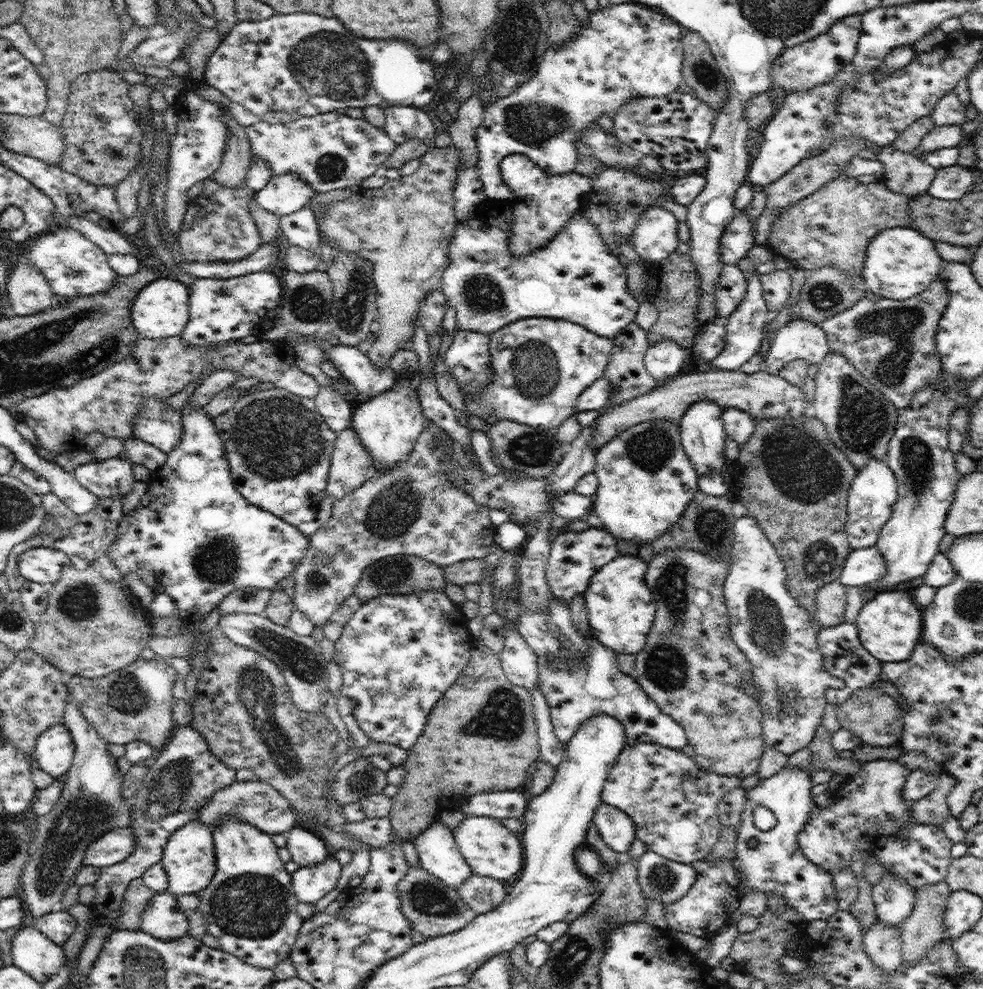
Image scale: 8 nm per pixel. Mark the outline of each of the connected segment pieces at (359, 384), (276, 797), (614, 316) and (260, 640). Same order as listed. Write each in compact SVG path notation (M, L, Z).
M332 346L326 351L326 358L342 374L343 380L358 390L355 400L362 404L385 390L390 390L396 383L398 374L390 367L376 368L361 346Z
M254 777L242 781L236 778L230 786L216 790L211 801L204 805L201 810L197 820L210 828L212 825L216 825L219 818L226 817L226 815L232 815L232 817L236 815L268 835L288 834L294 827L298 826L296 824L297 815L294 814L289 800L285 799L271 784Z
M486 197L476 207L471 219L457 223L448 249L448 266L443 272L443 291L448 306L456 310L457 326L460 331L480 332L488 336L500 331L506 324L530 317L550 317L569 320L587 328L598 336L614 338L627 324L633 322L639 302L627 287L625 264L605 246L595 226L580 210L569 223L554 235L549 243L532 249L532 252L515 257L508 252L508 238L512 232L514 207L506 200Z
M234 613L221 615L220 630L236 644L255 650L257 654L269 658L283 672L293 703L306 712L324 713L324 692L327 691L327 661L322 655L318 641L312 636L296 634L290 627L277 625L263 614Z

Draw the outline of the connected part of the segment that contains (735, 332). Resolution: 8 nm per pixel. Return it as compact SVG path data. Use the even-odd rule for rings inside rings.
M744 257L735 263L747 278L747 291L742 303L727 318L725 324L726 337L724 342L724 350L716 359L709 363L710 368L717 368L724 371L740 371L740 367L744 365L752 356L759 353L763 338L765 336L765 326L771 314L767 307L766 299L763 297L763 286L760 279L754 273L755 266L749 258Z

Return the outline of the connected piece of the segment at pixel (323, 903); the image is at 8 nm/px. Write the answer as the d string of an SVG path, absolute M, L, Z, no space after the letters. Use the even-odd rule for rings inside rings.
M364 843L362 848L353 855L349 864L342 866L342 870L340 871L341 877L336 885L336 888L314 904L315 911L313 912L313 915L324 911L324 908L326 908L330 902L336 900L341 893L348 891L348 883L352 877L366 876L370 867L371 850L370 846Z

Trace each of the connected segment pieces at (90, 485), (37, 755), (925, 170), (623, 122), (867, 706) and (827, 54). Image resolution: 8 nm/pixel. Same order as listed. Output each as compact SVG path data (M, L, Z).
M124 455L93 460L74 470L76 481L100 499L113 499L133 489L133 462Z
M62 722L38 735L33 756L40 768L56 779L71 767L74 753L70 731Z
M878 146L879 161L884 165L885 174L881 181L892 192L910 197L925 195L935 179L937 168L930 166L916 154L896 150L892 146Z
M674 91L666 96L634 97L613 116L613 129L618 140L643 155L658 158L665 173L693 174L707 166L706 147L714 131L715 111L700 100L695 92Z
M881 685L855 690L843 703L836 705L836 709L840 726L859 736L868 746L896 746L901 740L902 709L897 700L881 689Z
M861 15L845 16L824 34L796 46L784 48L780 58L771 66L771 86L778 86L786 93L808 92L819 84L830 82L840 69L853 62L861 32Z

